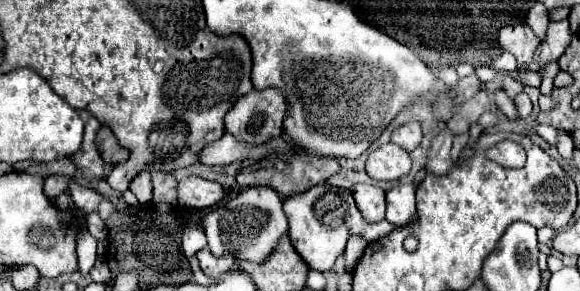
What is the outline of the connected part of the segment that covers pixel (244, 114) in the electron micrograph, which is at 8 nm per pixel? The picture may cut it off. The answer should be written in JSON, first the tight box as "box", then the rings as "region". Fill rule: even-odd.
{"box":[225,89,287,145],"region":[[[253,89],[249,95],[237,99],[233,109],[225,115],[225,129],[247,143],[259,145],[273,137],[281,137],[285,115],[287,101],[281,89]]]}

